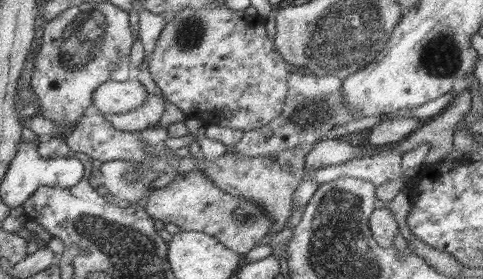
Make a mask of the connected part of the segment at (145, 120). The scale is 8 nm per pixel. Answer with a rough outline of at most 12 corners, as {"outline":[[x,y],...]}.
{"outline":[[150,93],[130,112],[102,115],[114,128],[134,133],[159,124],[164,99]]}

